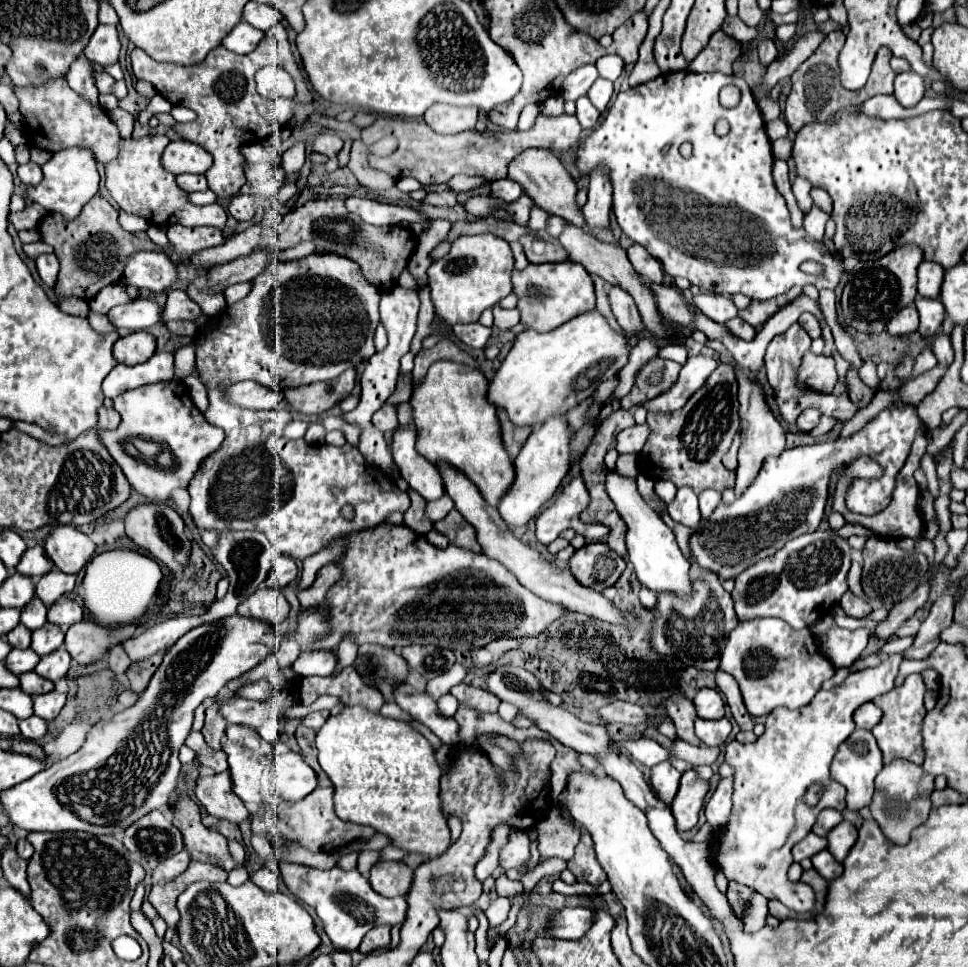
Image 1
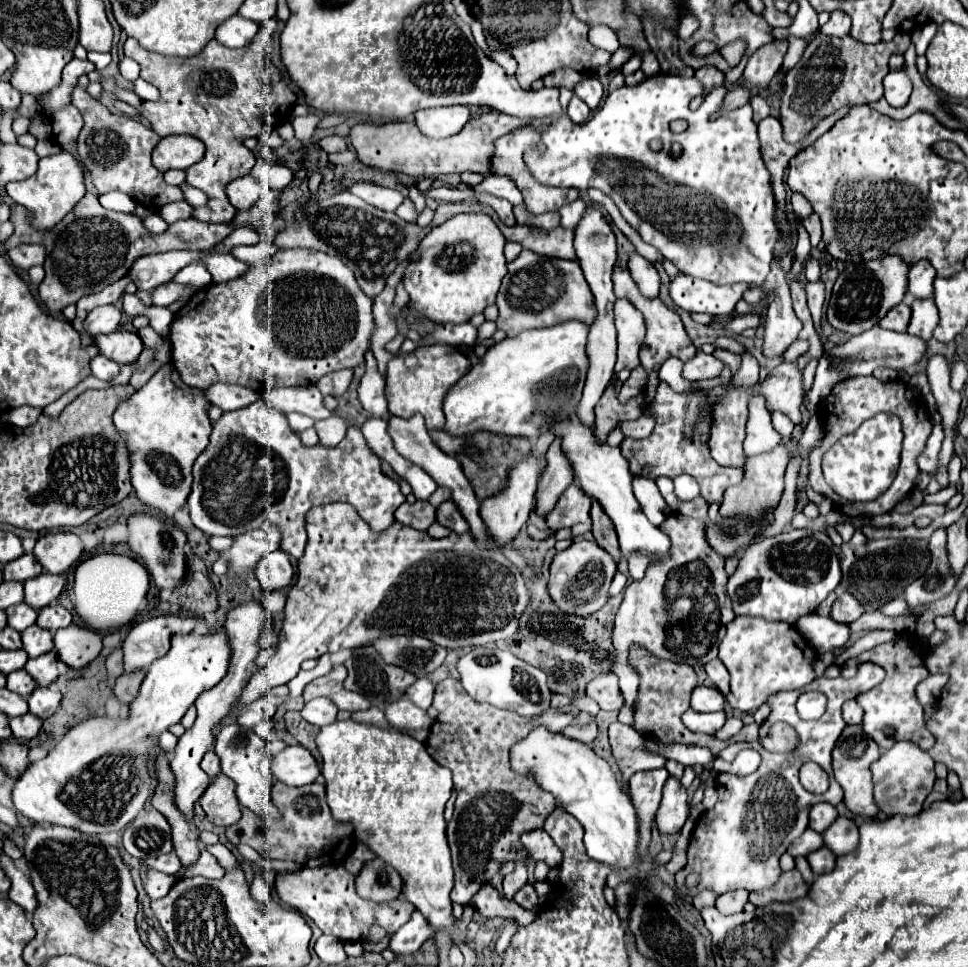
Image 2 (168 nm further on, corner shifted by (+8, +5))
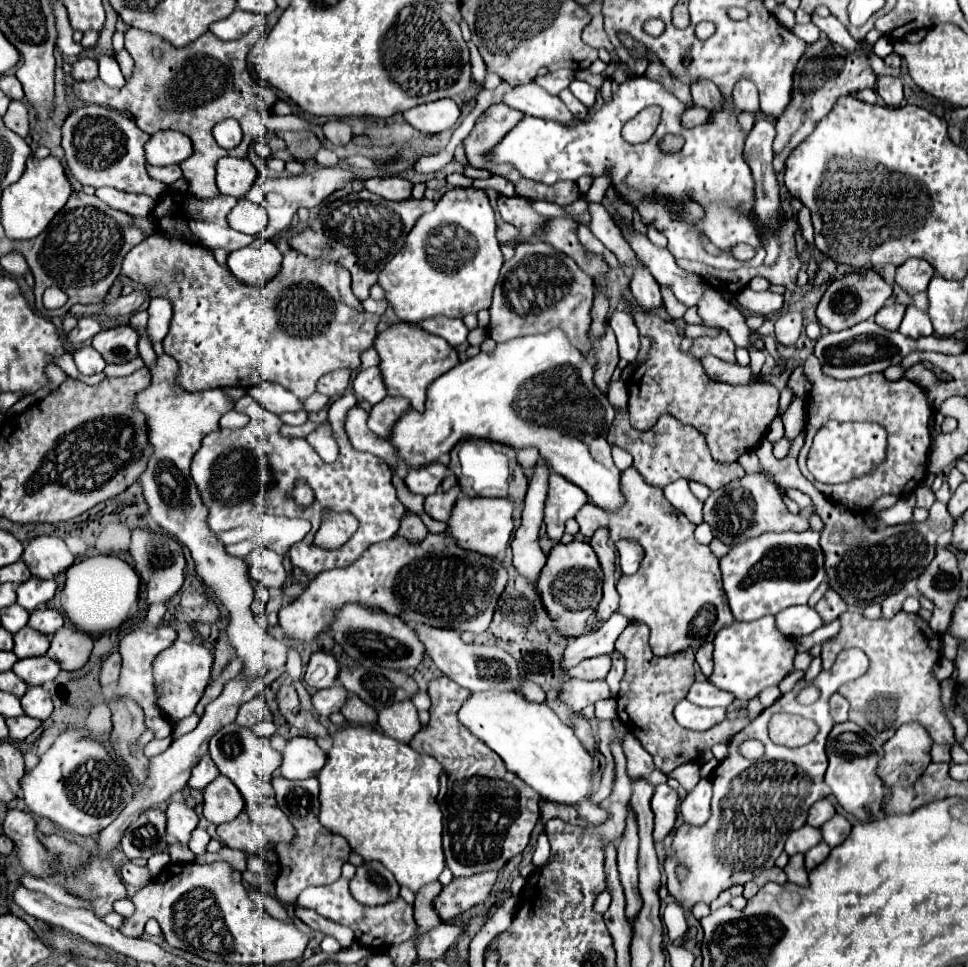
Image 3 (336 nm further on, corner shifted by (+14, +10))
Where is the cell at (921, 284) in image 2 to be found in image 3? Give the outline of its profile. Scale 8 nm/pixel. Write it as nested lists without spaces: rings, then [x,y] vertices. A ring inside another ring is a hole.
[[[909,258],[905,260],[905,264],[901,264],[897,268],[897,276],[895,282],[911,296],[915,296],[917,292],[927,290],[929,280],[933,278],[933,266],[929,266],[923,258]]]

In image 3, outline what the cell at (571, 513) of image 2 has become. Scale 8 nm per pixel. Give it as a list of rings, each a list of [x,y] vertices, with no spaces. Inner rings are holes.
[[[551,474],[549,482],[549,494],[545,502],[545,526],[551,540],[559,542],[565,530],[565,522],[569,518],[575,518],[579,508],[587,504],[587,494],[581,492],[575,484],[569,484],[563,476]]]

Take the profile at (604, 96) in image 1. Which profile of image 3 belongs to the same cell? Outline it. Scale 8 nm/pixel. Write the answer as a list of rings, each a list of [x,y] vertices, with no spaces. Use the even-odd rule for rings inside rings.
[[[573,80],[573,82],[569,84],[569,90],[571,90],[587,108],[593,106],[593,102],[595,102],[595,88],[593,88],[591,84],[581,82],[581,80]]]

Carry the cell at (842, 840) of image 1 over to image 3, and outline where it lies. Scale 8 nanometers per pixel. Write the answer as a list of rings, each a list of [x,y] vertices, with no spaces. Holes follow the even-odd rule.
[[[835,814],[833,820],[829,820],[829,822],[825,822],[825,824],[821,826],[823,840],[825,840],[831,848],[839,846],[839,844],[849,836],[849,832],[851,832],[851,824],[849,824],[847,818],[843,818],[841,814]]]

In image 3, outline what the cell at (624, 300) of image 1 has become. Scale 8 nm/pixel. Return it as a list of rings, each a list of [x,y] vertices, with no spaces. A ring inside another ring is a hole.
[[[623,308],[615,310],[609,316],[609,326],[617,336],[617,344],[619,344],[619,356],[623,360],[627,360],[629,364],[635,362],[637,352],[641,348],[641,336],[639,336],[639,328],[635,326],[635,320],[629,312],[625,312]]]

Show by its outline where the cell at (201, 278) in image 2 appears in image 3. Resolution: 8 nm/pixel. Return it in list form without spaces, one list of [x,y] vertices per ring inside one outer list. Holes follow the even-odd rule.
[[[155,298],[149,302],[149,324],[147,324],[147,334],[151,342],[159,342],[165,338],[169,330],[169,320],[171,320],[171,300],[167,298]]]

